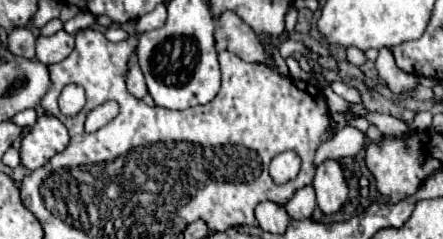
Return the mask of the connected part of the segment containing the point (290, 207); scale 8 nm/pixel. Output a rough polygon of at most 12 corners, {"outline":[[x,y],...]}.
{"outline":[[304,187],[284,205],[292,219],[310,219],[316,209],[312,187]]}

